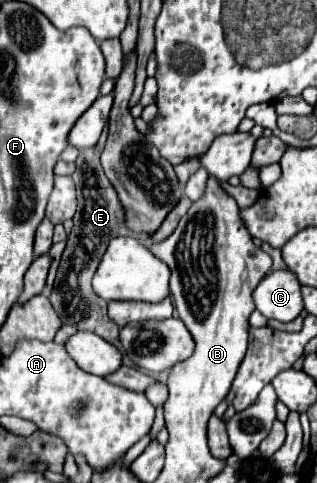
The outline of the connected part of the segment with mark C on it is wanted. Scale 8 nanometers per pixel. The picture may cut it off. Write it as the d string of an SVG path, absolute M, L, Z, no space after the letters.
M271 271L259 281L253 291L253 301L257 311L261 311L267 319L277 321L293 321L301 309L301 283L291 275L291 271Z

